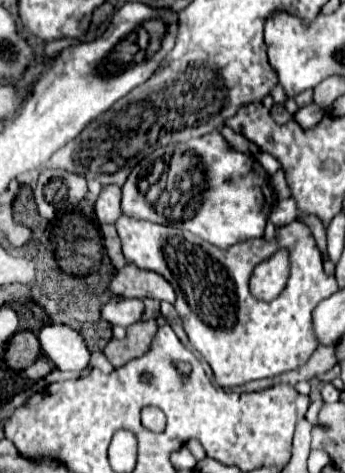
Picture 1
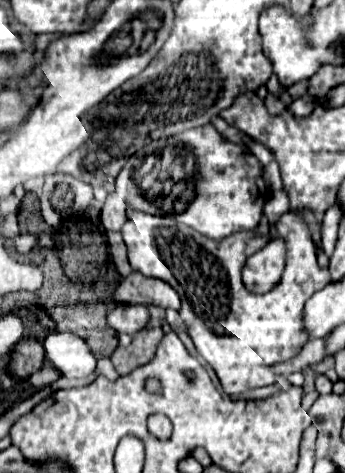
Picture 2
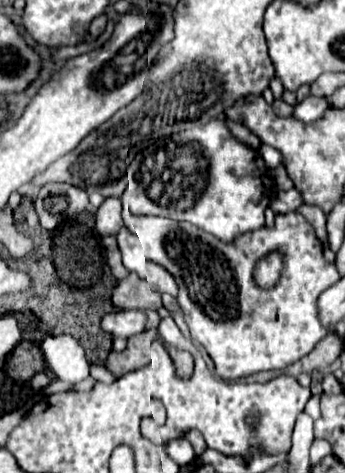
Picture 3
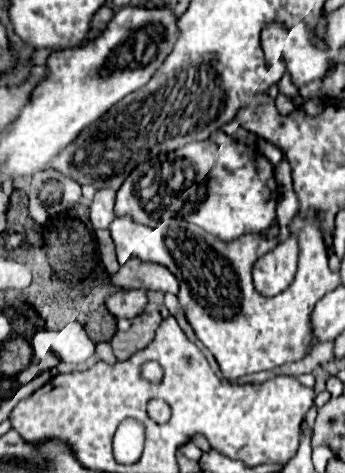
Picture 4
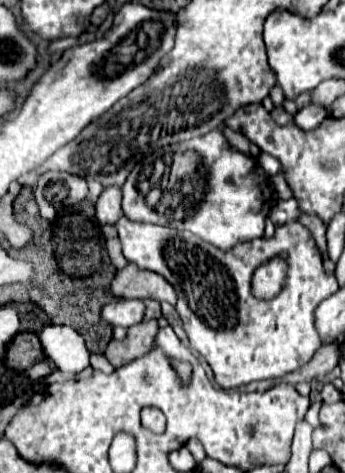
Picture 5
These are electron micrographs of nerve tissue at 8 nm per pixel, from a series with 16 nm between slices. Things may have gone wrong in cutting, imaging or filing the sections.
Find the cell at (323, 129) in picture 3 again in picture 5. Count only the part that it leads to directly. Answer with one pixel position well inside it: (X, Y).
(320, 164)

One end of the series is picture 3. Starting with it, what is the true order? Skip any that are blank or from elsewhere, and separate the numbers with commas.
3, 5, 1, 2, 4

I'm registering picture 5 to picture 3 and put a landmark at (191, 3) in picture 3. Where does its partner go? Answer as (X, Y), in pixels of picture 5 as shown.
(191, 13)

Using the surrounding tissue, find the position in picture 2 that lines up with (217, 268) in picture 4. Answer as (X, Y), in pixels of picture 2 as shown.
(206, 267)

